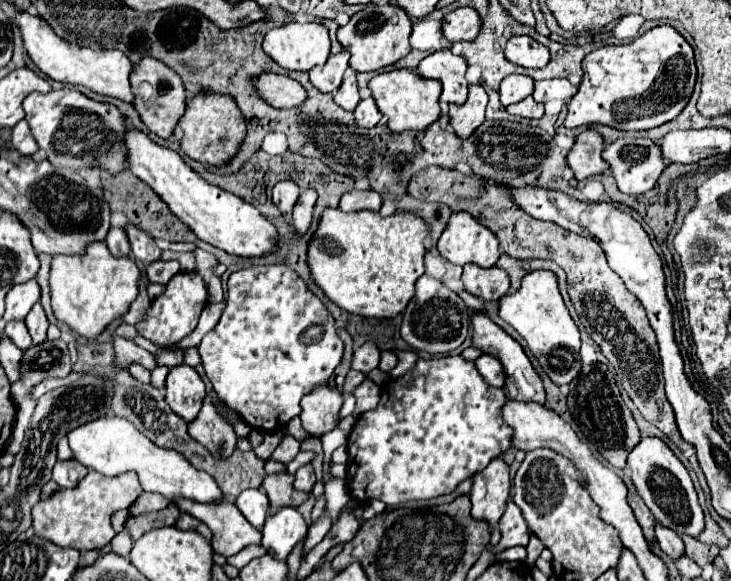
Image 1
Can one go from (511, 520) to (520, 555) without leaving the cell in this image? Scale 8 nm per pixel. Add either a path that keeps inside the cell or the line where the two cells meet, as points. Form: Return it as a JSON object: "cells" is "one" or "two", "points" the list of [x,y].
{"cells":"two","points":[[497,553],[503,552],[506,549],[515,546],[526,546]]}

